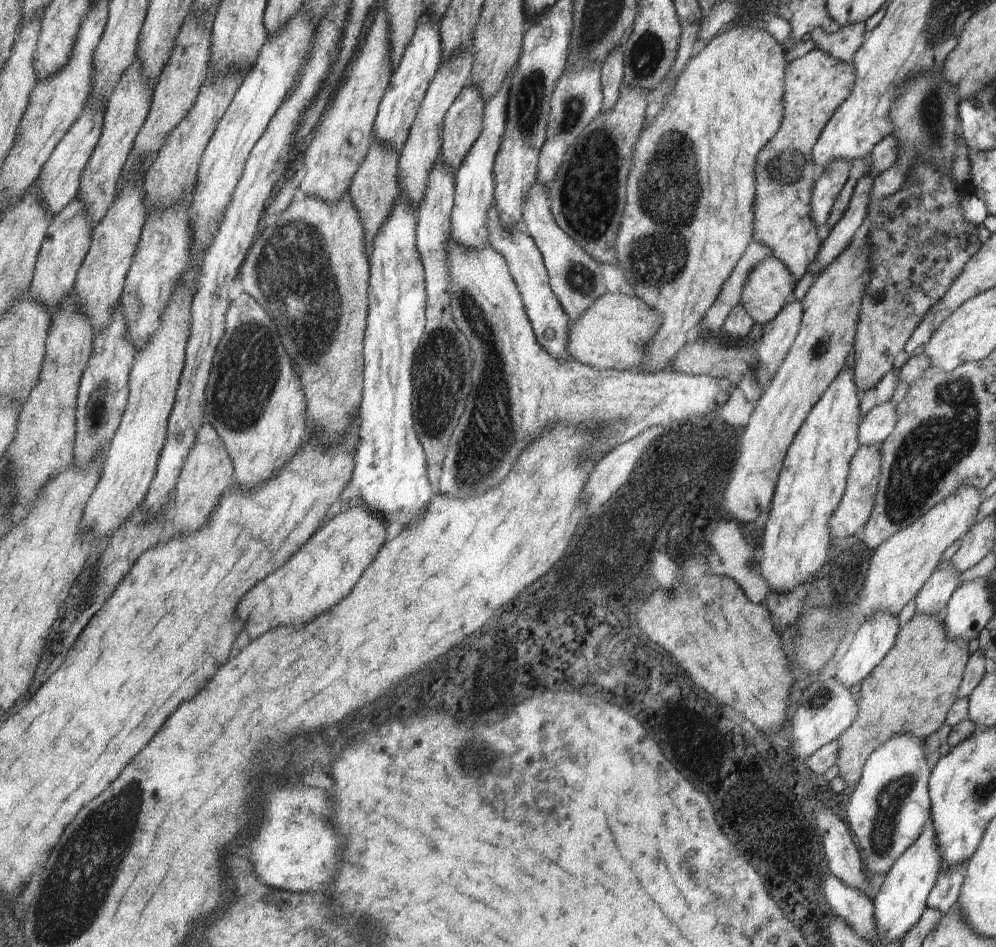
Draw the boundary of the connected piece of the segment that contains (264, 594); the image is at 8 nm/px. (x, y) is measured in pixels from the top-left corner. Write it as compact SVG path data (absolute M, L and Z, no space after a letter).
M361 502L347 506L317 531L279 572L267 576L267 580L245 596L237 618L245 620L245 630L253 640L283 626L283 622L285 626L313 622L353 592L367 566L379 554L384 538L387 538L387 520L379 512Z

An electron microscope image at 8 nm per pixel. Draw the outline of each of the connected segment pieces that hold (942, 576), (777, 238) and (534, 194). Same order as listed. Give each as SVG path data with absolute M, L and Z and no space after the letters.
M939 561L915 597L915 613L942 615L960 572L949 561Z
M817 48L789 61L784 66L783 120L775 136L763 146L763 152L759 156L759 182L754 196L752 240L769 248L771 255L783 263L790 272L794 284L812 267L821 246L816 228L810 219L810 198L818 170L812 161L811 147L831 118L833 111L849 96L854 83L854 74L855 69L852 64L837 60Z
M539 178L530 190L523 216L523 227L534 238L542 252L544 263L550 273L551 286L562 302L562 307L569 315L572 325L582 318L584 312L596 300L608 292L600 264L557 224L552 213L552 204L549 202L549 188Z

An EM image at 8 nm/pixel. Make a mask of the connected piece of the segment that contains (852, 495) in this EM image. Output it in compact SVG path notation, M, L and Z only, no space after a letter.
M858 445L855 454L851 457L846 487L839 504L835 507L828 522L829 532L835 538L845 538L855 534L869 518L880 475L880 445Z

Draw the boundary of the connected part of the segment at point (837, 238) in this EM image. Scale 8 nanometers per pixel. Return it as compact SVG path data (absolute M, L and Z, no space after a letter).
M855 184L847 208L827 235L827 248L845 248L866 219L872 184Z

